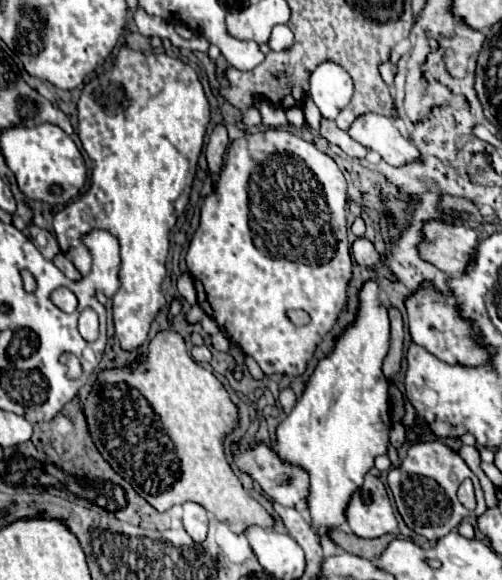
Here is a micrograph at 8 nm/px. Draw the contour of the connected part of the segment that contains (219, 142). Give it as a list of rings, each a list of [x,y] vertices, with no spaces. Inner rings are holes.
[[[217,124],[213,128],[213,132],[209,136],[209,144],[207,144],[207,162],[209,162],[209,170],[213,174],[213,180],[219,174],[225,150],[227,150],[227,128],[223,124]]]

